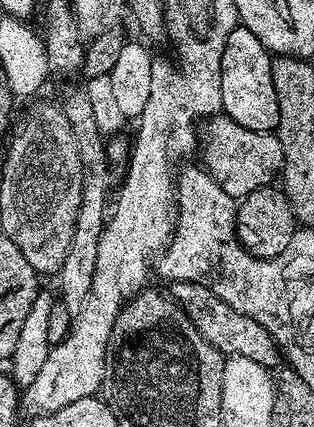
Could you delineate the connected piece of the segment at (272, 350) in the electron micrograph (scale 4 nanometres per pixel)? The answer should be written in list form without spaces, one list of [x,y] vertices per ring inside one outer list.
[[[177,283],[171,284],[170,294],[181,309],[190,317],[190,321],[198,329],[198,333],[214,349],[218,349],[226,357],[237,355],[238,357],[250,357],[250,361],[258,361],[258,365],[269,369],[281,366],[282,352],[276,346],[275,341],[266,333],[266,329],[258,321],[238,313],[238,309],[230,309],[226,301],[214,297],[210,289],[206,289],[197,283]]]

